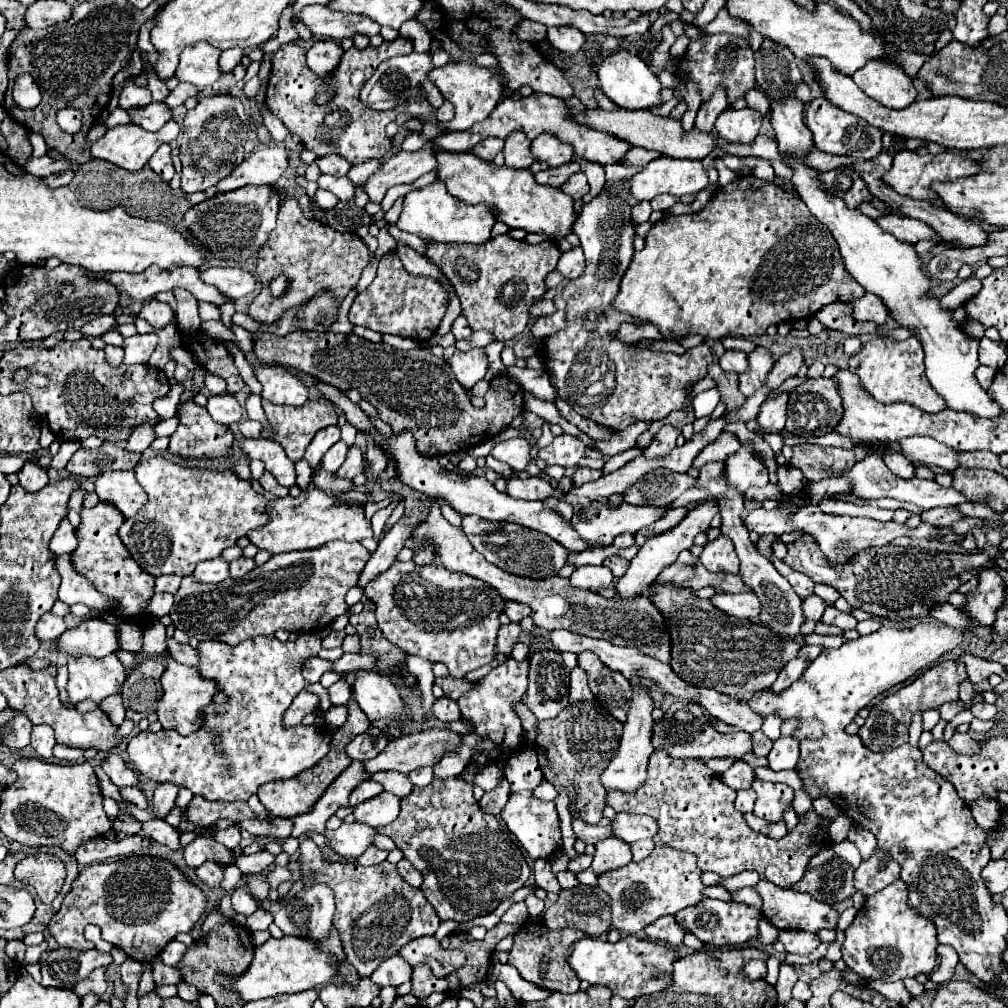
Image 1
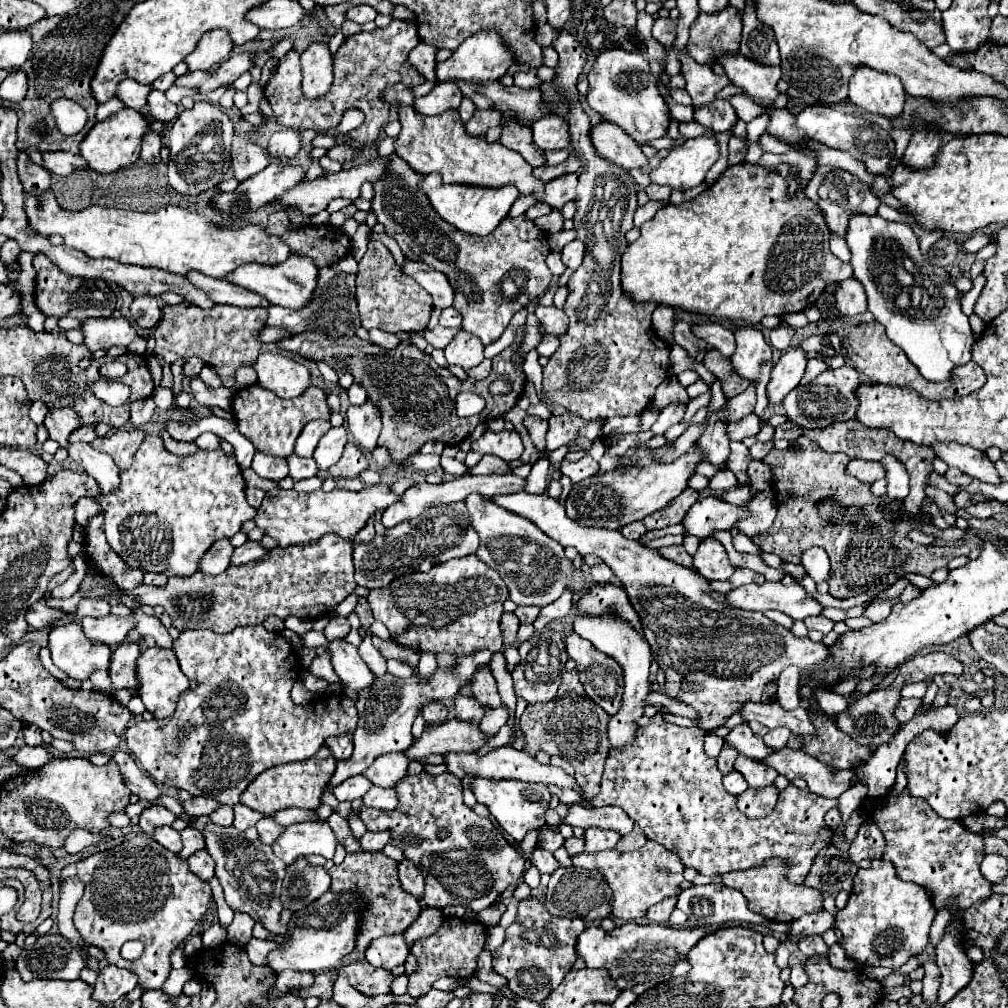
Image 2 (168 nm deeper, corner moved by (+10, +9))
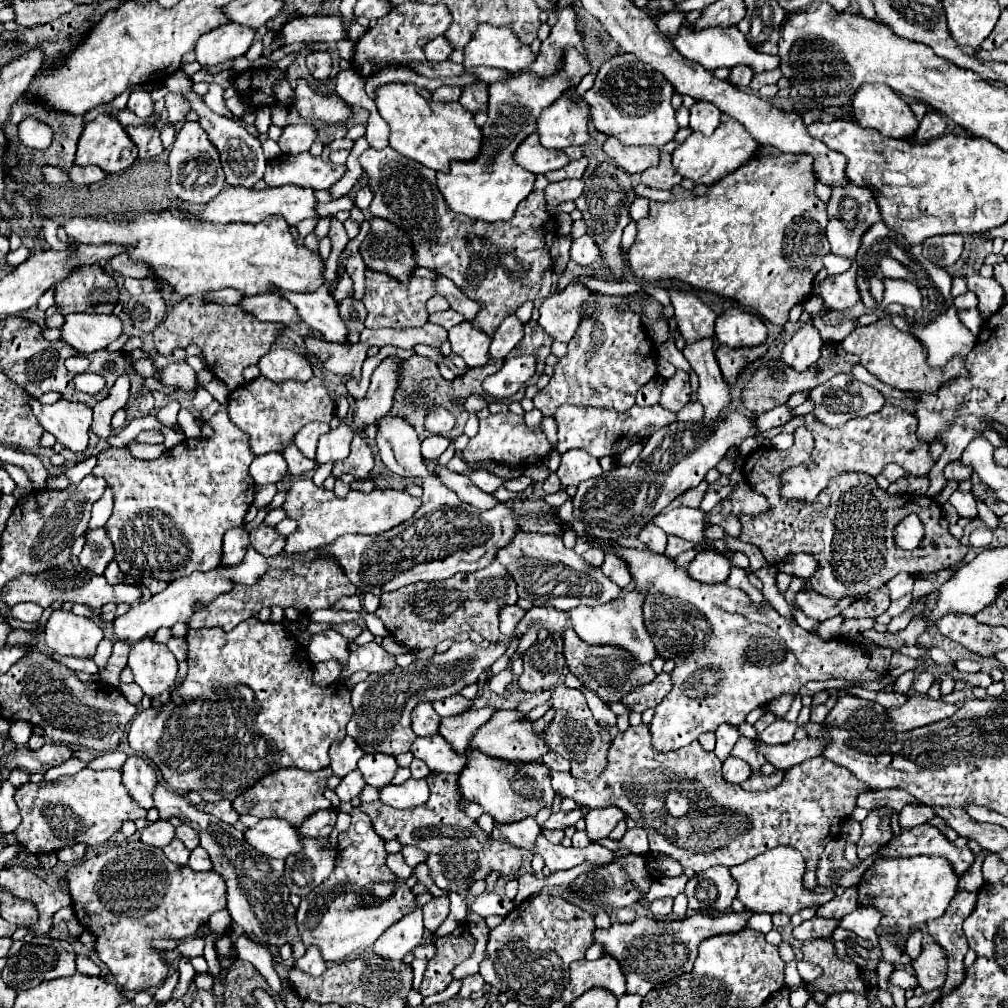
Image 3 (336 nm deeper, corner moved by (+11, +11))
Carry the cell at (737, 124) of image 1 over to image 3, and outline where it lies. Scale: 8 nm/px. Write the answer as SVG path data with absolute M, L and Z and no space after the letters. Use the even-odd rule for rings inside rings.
M695 102L691 106L691 122L689 126L695 130L695 132L701 132L705 136L713 134L717 124L719 124L719 116L721 116L721 110L715 108L713 104L709 102Z

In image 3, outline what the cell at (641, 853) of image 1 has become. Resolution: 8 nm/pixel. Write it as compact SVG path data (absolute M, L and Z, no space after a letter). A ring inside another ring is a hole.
M631 826L625 836L619 842L613 842L609 838L601 838L601 842L597 842L609 850L631 850L633 854L647 854L649 852L649 842L647 842L647 830L641 826Z

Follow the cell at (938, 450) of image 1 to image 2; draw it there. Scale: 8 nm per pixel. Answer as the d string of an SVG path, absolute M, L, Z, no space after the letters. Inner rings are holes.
M936 442L936 444L930 444L930 448L948 466L960 468L968 476L974 476L974 478L978 478L982 482L988 482L988 484L1000 484L1002 482L996 468L994 468L994 464L986 458L986 454L972 448L972 446Z

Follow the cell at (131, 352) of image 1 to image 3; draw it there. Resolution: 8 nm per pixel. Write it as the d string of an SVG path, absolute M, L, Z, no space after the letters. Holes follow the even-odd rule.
M67 314L61 326L61 340L77 352L95 352L115 342L121 332L123 324L113 314Z

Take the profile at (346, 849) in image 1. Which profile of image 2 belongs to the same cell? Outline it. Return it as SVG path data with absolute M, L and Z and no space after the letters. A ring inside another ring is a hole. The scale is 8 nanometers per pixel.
M302 822L288 826L272 844L272 850L284 864L292 864L298 856L308 854L320 854L330 860L334 856L336 844L336 834L330 824Z

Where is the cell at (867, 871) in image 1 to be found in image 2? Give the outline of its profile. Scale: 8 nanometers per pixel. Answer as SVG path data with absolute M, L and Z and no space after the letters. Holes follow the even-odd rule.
M864 820L860 824L857 836L854 842L850 844L850 858L854 864L860 864L864 858L882 858L884 852L885 839L880 828L874 824L874 820Z

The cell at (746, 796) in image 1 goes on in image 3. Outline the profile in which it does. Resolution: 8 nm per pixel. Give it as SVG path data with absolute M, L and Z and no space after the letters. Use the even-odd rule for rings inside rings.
M729 756L729 758L723 762L723 778L725 778L727 782L741 784L741 782L745 782L749 776L751 776L751 770L749 770L749 764L747 764L747 762L741 762L739 758L733 758L733 756Z

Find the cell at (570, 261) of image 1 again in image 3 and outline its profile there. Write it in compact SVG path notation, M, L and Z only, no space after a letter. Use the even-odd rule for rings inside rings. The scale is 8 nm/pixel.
M587 234L573 240L573 246L571 246L571 260L577 262L577 264L583 264L583 266L589 266L593 264L601 254L599 254L599 246L593 242L593 238L589 238Z

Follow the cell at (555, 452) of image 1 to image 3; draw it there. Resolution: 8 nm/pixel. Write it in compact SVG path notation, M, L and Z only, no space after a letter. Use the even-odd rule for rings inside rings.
M565 404L555 412L555 418L557 418L557 426L559 426L559 432L557 432L557 452L559 454L563 454L565 450L577 448L577 450L589 452L593 458L603 458L603 456L619 456L629 446L633 446L637 442L645 442L655 430L675 422L677 416L659 404L649 406L649 408L631 406L625 412Z

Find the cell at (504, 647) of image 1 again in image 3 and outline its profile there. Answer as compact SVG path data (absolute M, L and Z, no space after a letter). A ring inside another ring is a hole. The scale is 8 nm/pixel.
M505 606L501 610L501 614L499 614L499 618L501 618L501 634L509 638L523 616L525 616L523 608L519 608L519 606Z

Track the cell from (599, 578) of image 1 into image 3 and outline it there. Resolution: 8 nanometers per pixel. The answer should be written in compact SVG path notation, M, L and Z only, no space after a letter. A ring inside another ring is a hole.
M611 552L605 556L605 562L603 562L601 570L603 570L605 576L609 576L621 588L625 588L633 580L633 576L629 574L629 566L625 564L625 560L621 556L617 556L617 554L611 554Z

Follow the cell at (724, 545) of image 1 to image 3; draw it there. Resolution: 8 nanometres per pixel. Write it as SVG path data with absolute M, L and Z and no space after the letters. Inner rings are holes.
M703 550L689 564L687 572L697 582L719 584L719 582L725 582L729 578L729 568L731 568L731 562L723 554L717 554L717 552L711 552L711 550Z

